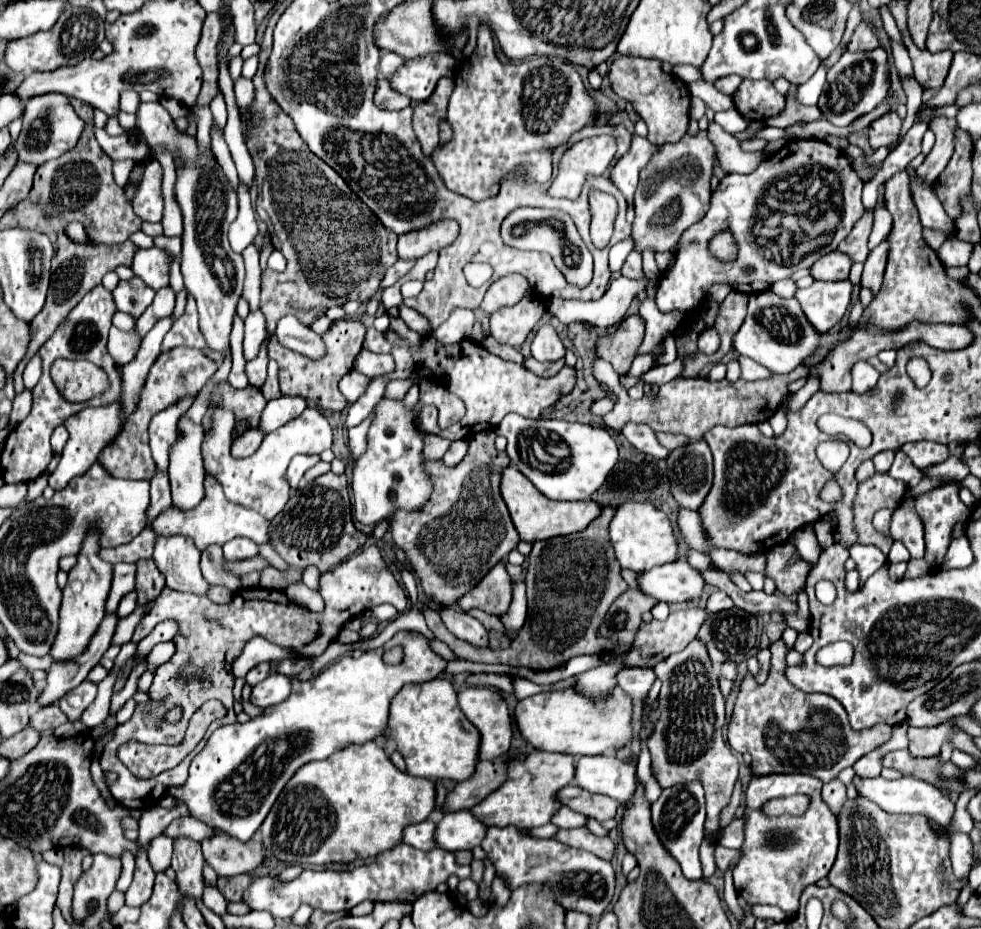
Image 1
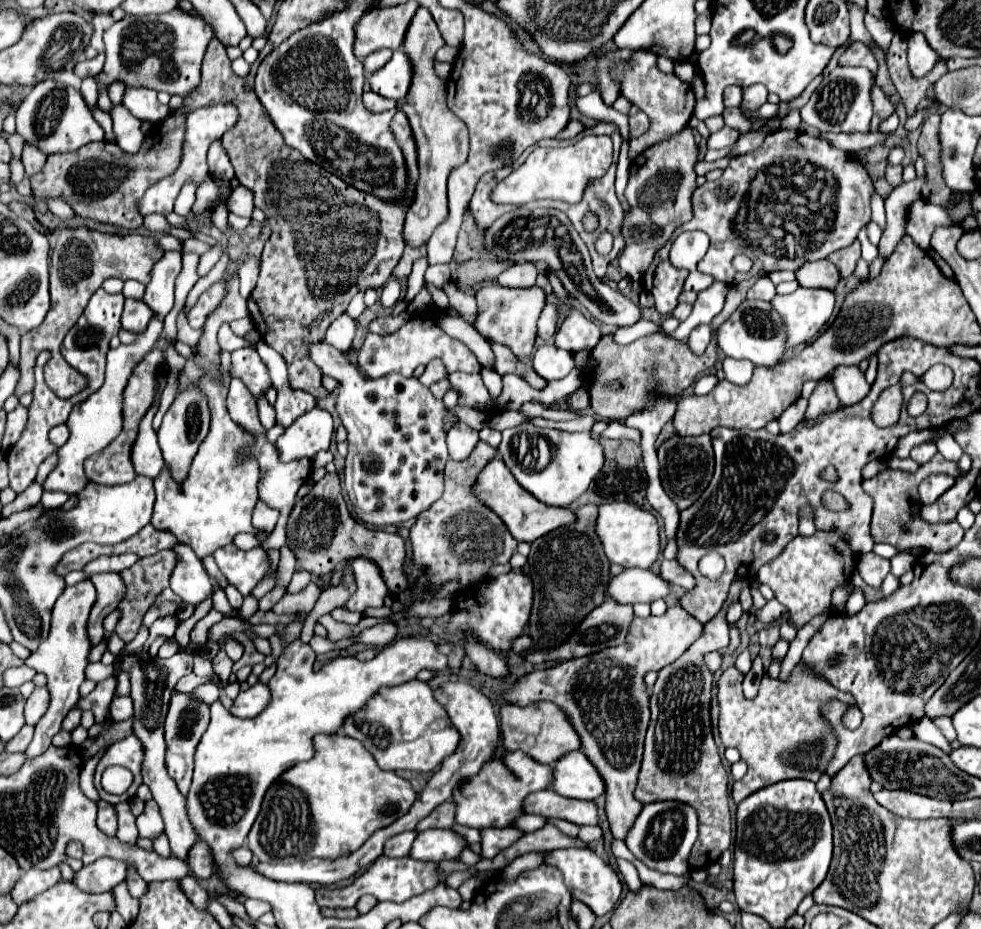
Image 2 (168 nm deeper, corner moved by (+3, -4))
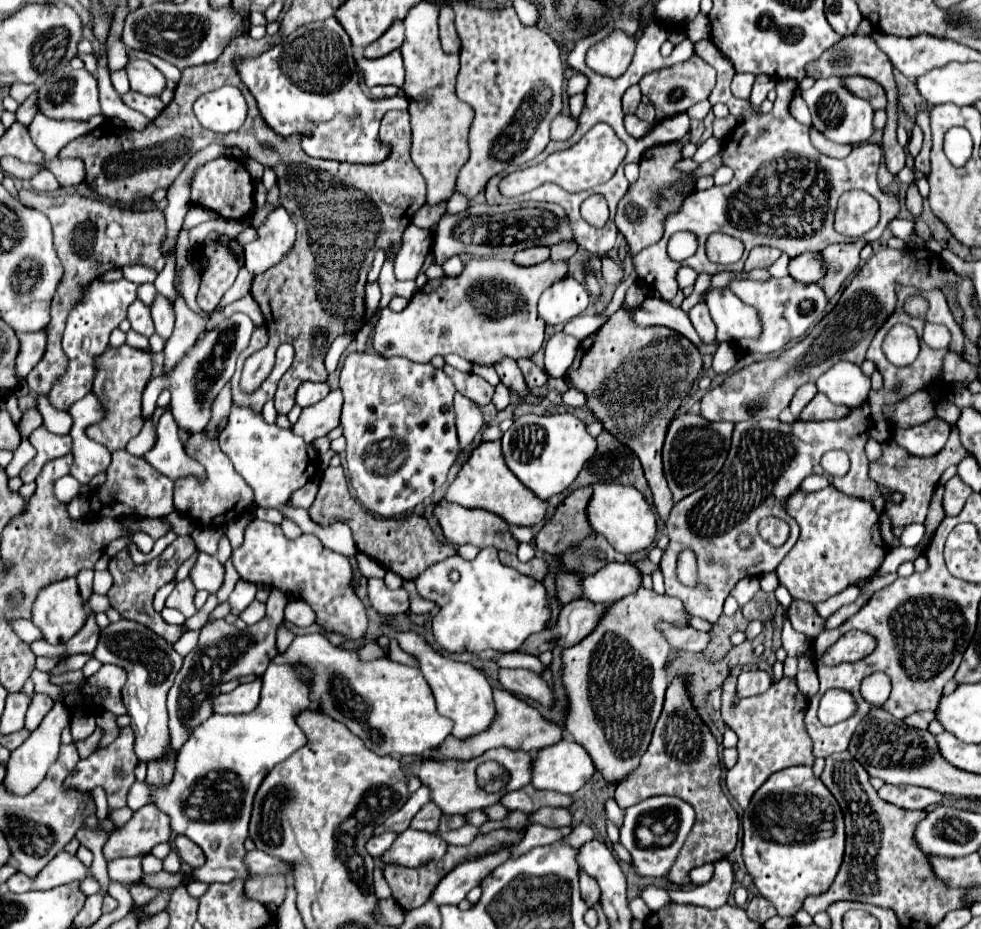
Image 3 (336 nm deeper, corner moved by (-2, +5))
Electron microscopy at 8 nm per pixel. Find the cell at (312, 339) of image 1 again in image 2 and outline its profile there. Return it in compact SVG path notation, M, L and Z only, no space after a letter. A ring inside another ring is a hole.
M325 342L309 344L309 358L323 372L339 380L337 412L341 424L349 432L349 454L345 460L345 488L353 504L355 516L367 526L391 526L417 518L443 494L443 468L449 460L445 434L443 434L443 400L437 400L427 386L421 386L417 378L405 378L401 374L389 374L377 380L365 378L355 364L351 364L339 350Z

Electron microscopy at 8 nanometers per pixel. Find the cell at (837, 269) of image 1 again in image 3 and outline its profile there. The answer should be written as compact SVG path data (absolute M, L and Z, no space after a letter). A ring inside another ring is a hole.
M820 253L792 257L788 263L788 273L800 283L818 283L820 277L824 277L824 261L820 261Z

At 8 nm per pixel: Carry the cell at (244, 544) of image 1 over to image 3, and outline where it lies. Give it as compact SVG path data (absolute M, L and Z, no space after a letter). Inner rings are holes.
M252 519L246 525L242 547L232 551L232 561L240 579L262 583L266 587L280 589L286 595L298 595L298 599L306 601L316 613L316 625L320 625L326 633L340 633L346 641L364 637L368 629L368 615L352 587L352 561L346 555L324 549L316 537L300 535L290 541L284 537L280 525Z

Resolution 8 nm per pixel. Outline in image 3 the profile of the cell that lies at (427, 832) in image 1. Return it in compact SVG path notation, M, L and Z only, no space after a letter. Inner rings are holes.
M382 833L382 835L376 835L376 837L370 837L366 841L366 851L372 855L372 857L380 857L380 853L384 853L392 841L396 839L396 833Z

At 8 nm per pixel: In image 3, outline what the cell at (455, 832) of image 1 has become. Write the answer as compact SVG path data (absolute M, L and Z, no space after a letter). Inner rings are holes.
M406 829L396 837L392 847L380 855L380 861L386 865L420 867L436 857L442 857L446 847L448 843L442 841L436 833Z

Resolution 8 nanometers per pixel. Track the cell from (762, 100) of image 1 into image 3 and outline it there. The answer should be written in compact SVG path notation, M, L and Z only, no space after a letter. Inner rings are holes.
M758 75L758 77L756 77L756 83L754 83L754 87L752 87L750 103L752 103L754 107L760 107L760 105L762 105L762 101L766 99L768 91L770 91L770 89L774 89L774 85L776 85L776 81L774 81L772 77Z

